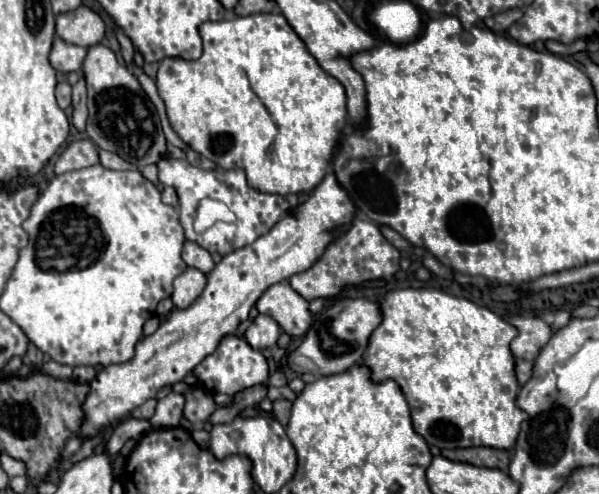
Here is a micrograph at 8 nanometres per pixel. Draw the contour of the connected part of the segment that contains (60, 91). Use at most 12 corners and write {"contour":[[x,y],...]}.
{"contour":[[68,81],[58,83],[56,99],[62,109],[72,103],[72,87]]}

